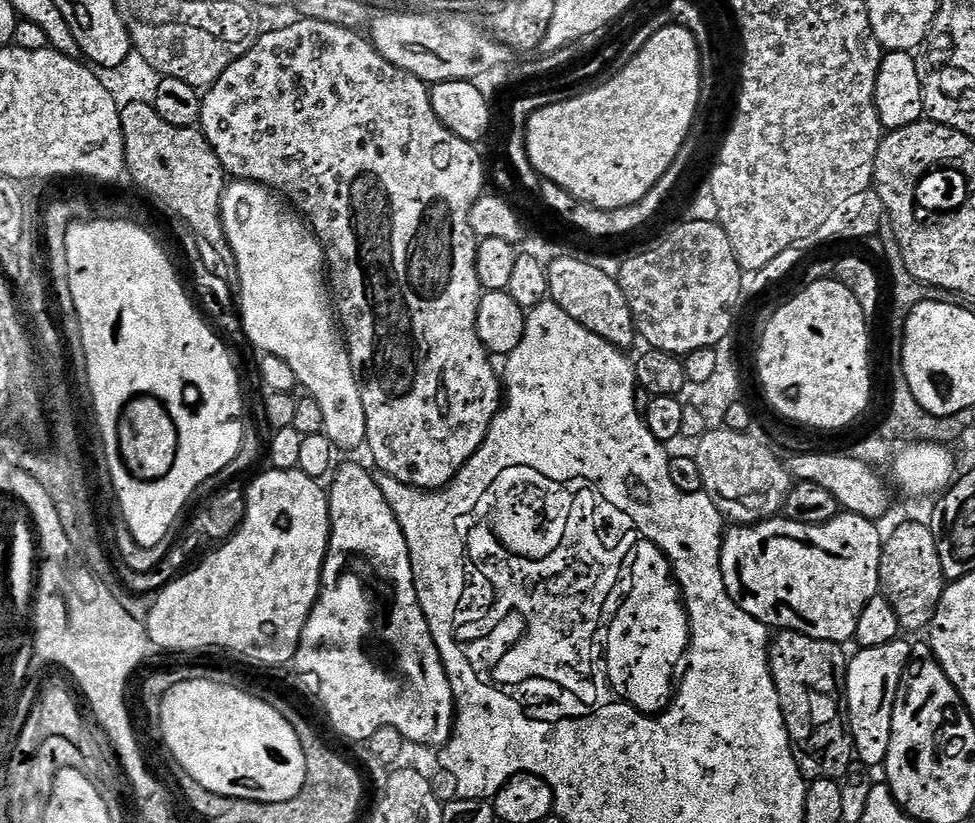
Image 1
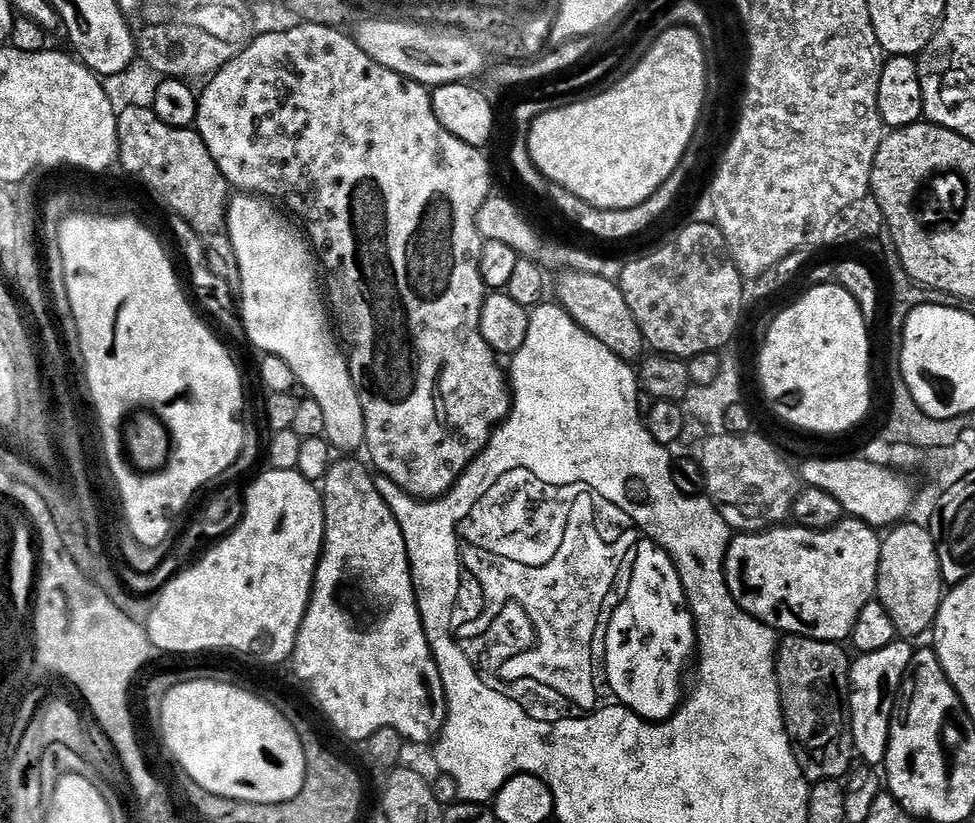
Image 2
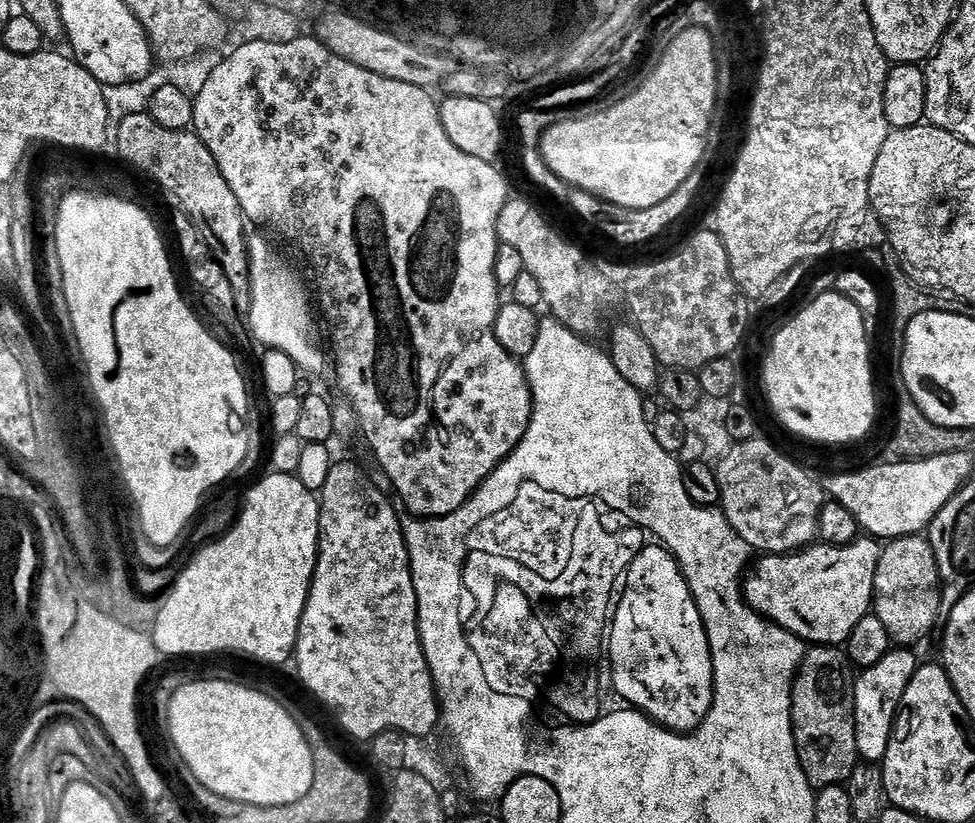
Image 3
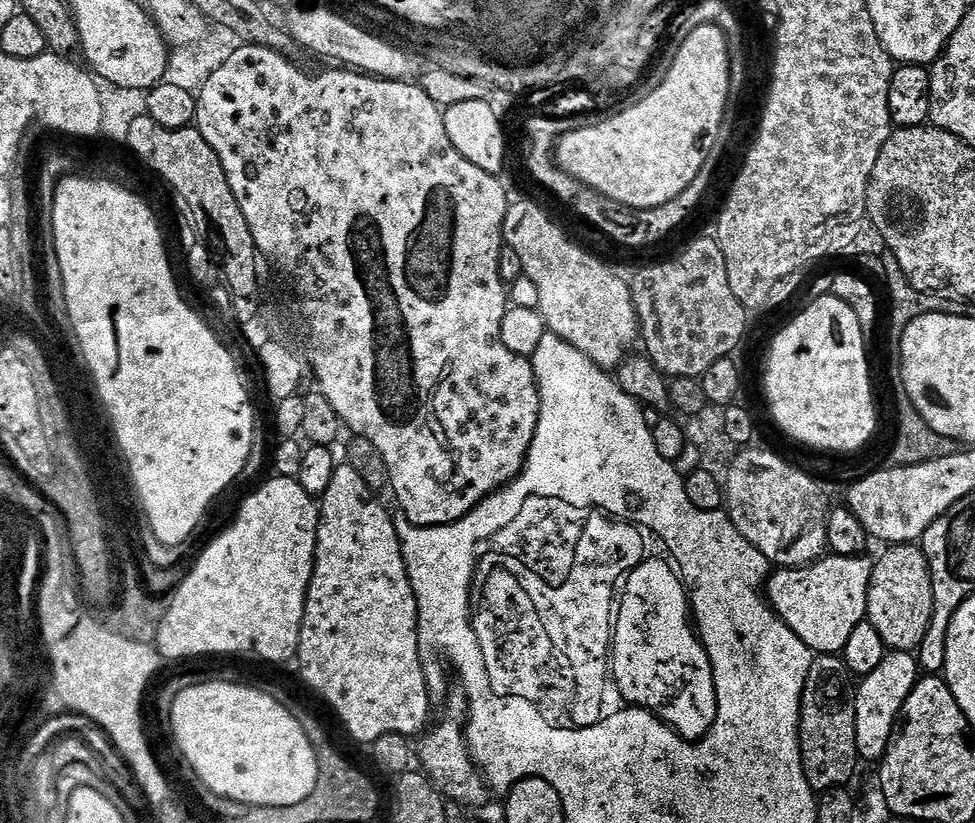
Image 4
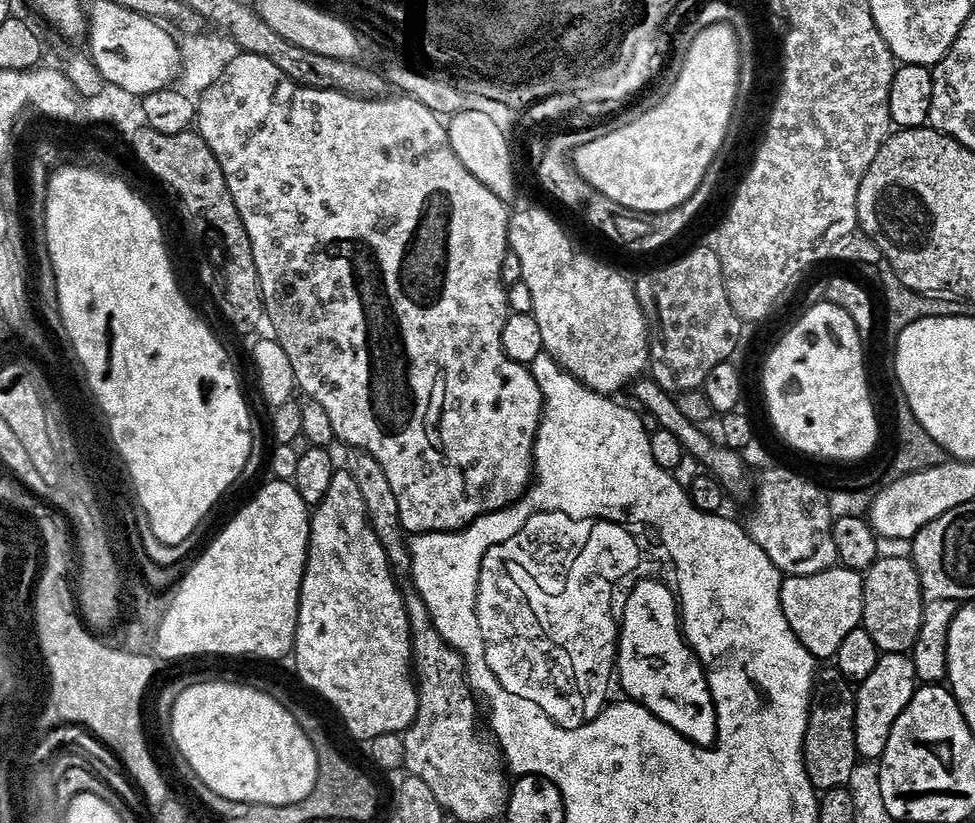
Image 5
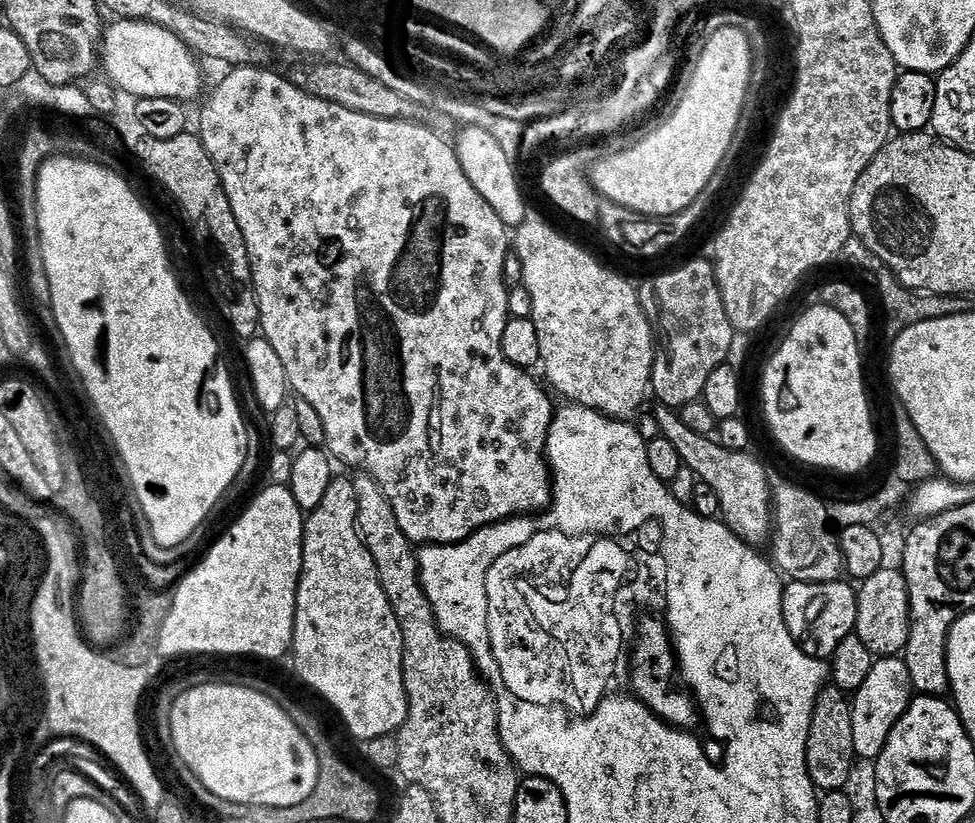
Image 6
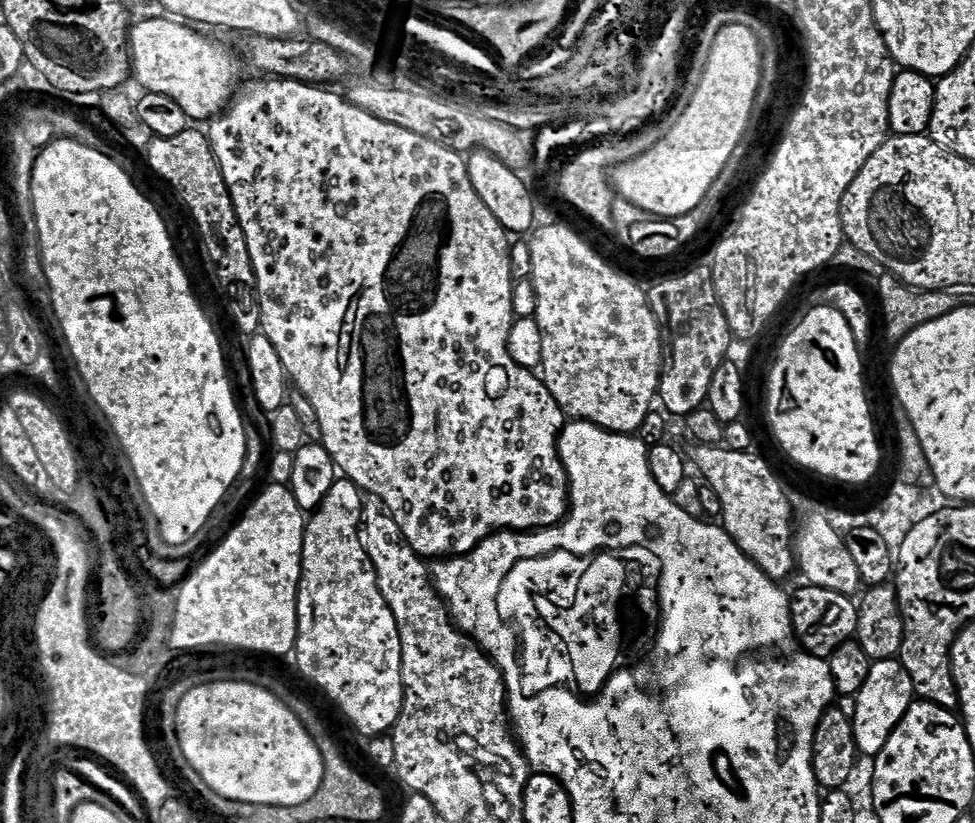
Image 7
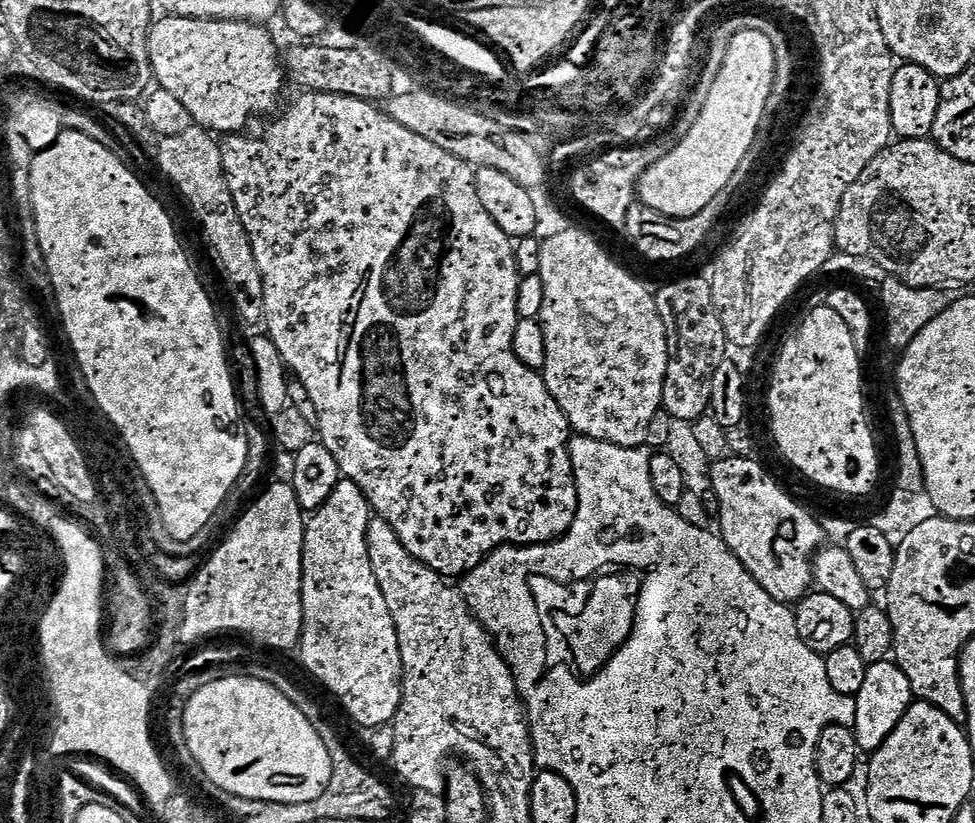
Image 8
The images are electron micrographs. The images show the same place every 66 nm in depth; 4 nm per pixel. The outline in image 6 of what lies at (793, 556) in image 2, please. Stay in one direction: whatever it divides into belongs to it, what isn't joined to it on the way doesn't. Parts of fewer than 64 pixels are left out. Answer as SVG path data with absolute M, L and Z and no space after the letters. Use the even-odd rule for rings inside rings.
M843 579L811 584L805 580L789 583L784 589L784 617L790 634L807 656L825 662L831 661L834 650L842 638L856 631L859 602L857 589Z

